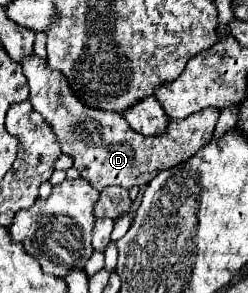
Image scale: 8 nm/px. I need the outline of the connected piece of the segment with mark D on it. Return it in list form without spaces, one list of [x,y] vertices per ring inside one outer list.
[[[25,55],[21,65],[29,81],[29,101],[33,109],[41,113],[41,117],[51,125],[61,145],[61,153],[73,159],[75,167],[81,171],[81,177],[89,181],[97,191],[103,191],[107,185],[121,185],[125,189],[133,185],[147,185],[149,179],[157,175],[157,171],[175,167],[191,159],[199,149],[203,149],[211,141],[213,129],[219,119],[219,113],[215,109],[209,109],[189,115],[181,121],[169,121],[161,137],[145,137],[133,131],[121,115],[97,107],[87,107],[73,93],[71,83],[65,79],[65,75],[51,69],[49,63],[39,55]]]

